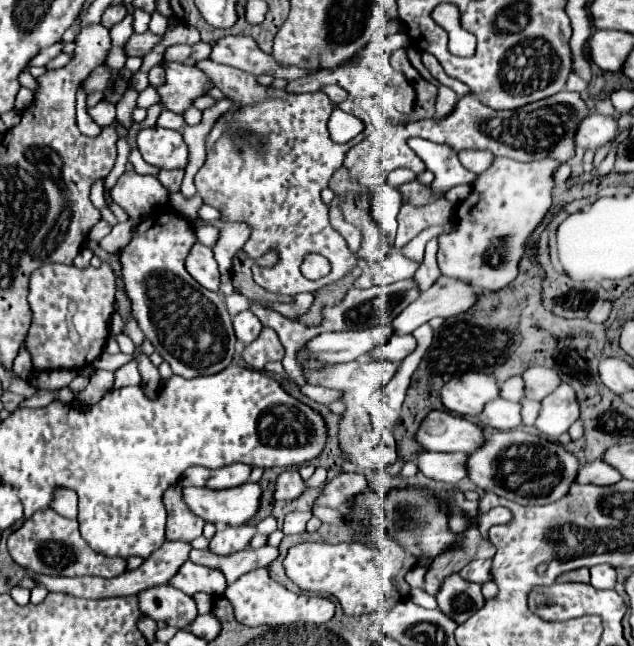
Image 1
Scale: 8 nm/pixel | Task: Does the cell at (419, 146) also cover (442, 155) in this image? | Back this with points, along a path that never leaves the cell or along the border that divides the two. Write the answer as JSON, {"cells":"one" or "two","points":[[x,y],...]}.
{"cells":"one","points":[[431,151]]}

